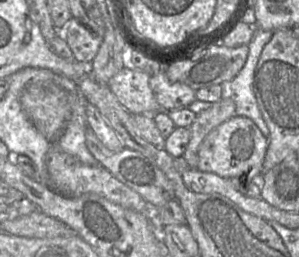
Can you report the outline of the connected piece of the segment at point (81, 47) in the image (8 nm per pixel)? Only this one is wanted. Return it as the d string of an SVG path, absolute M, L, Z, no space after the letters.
M72 19L64 30L64 38L72 51L73 60L90 64L99 49L98 36L93 36L79 21Z

